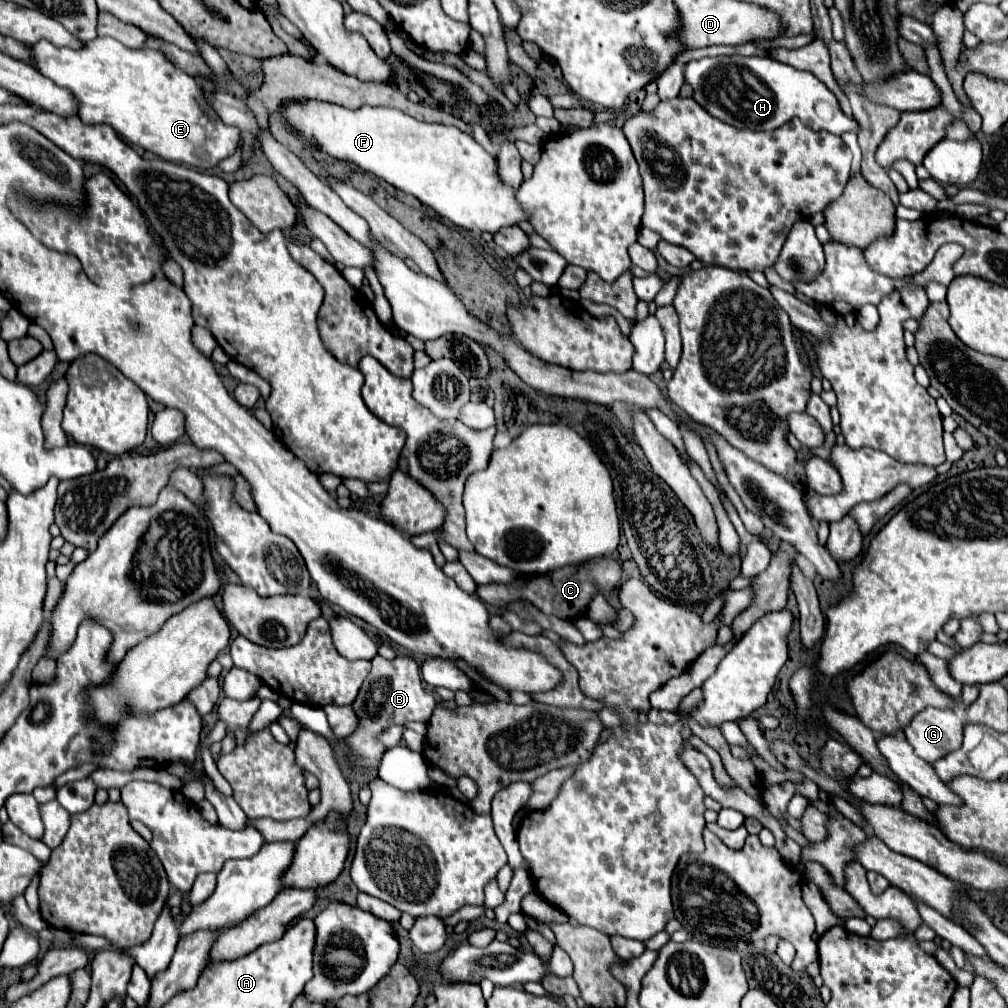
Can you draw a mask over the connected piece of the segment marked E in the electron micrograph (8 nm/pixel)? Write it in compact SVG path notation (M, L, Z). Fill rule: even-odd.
M96 37L80 49L56 47L48 41L26 47L36 71L76 97L84 125L110 125L128 143L194 169L216 167L238 147L240 129L224 125L206 105L196 81L166 61L162 53L130 49L112 37Z

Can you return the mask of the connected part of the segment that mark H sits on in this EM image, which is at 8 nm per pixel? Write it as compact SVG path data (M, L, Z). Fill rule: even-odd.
M720 55L694 59L684 67L684 83L692 87L692 99L712 117L738 129L772 131L782 127L792 117L800 117L800 121L812 131L828 131L832 135L860 131L856 119L842 111L836 95L822 81L818 81L818 77L814 77L810 71L800 71L768 55ZM722 99L730 99L732 105L724 105Z

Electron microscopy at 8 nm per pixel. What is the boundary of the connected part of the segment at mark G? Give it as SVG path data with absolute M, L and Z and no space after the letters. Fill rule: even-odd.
M922 709L904 729L906 741L926 763L956 751L962 745L962 721L952 709Z

